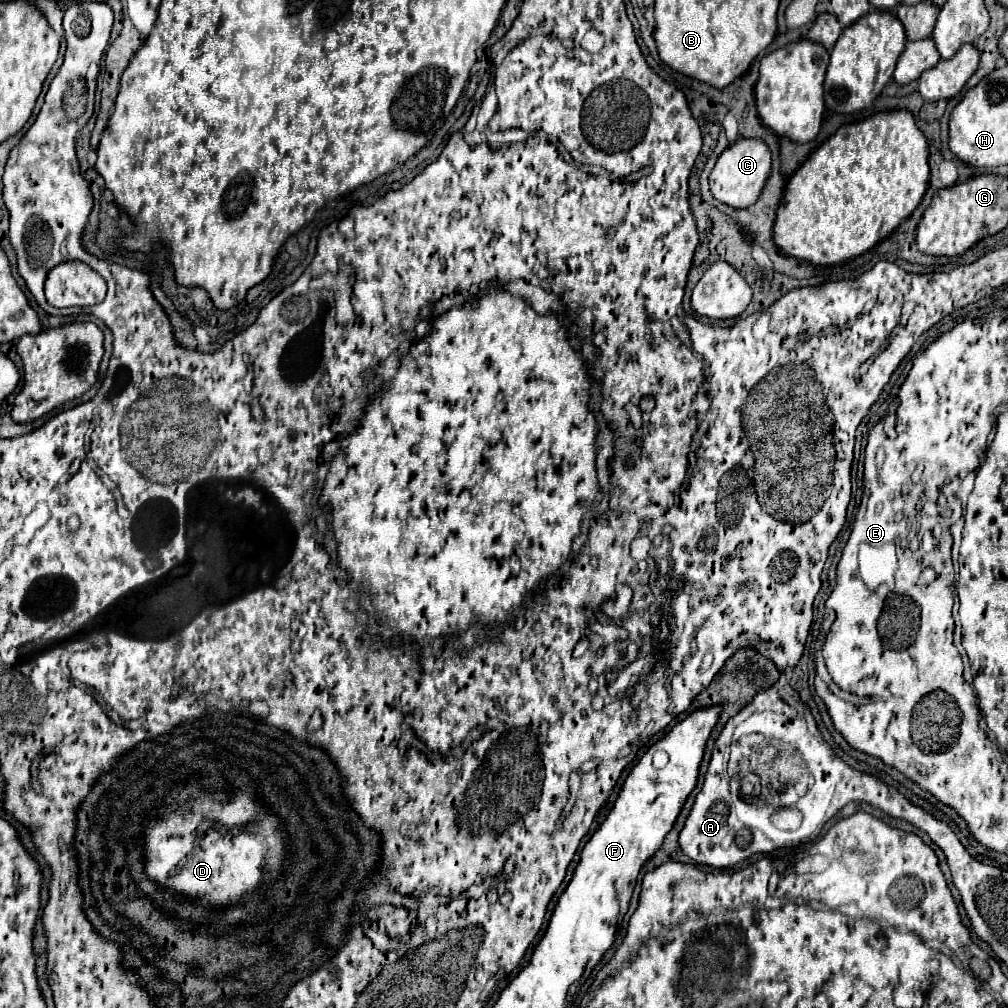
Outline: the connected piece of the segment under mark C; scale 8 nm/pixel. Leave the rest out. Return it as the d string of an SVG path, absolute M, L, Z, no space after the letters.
M740 138L718 156L718 162L710 174L710 192L722 204L728 204L732 208L748 208L758 200L770 170L772 154L766 142L758 138Z

